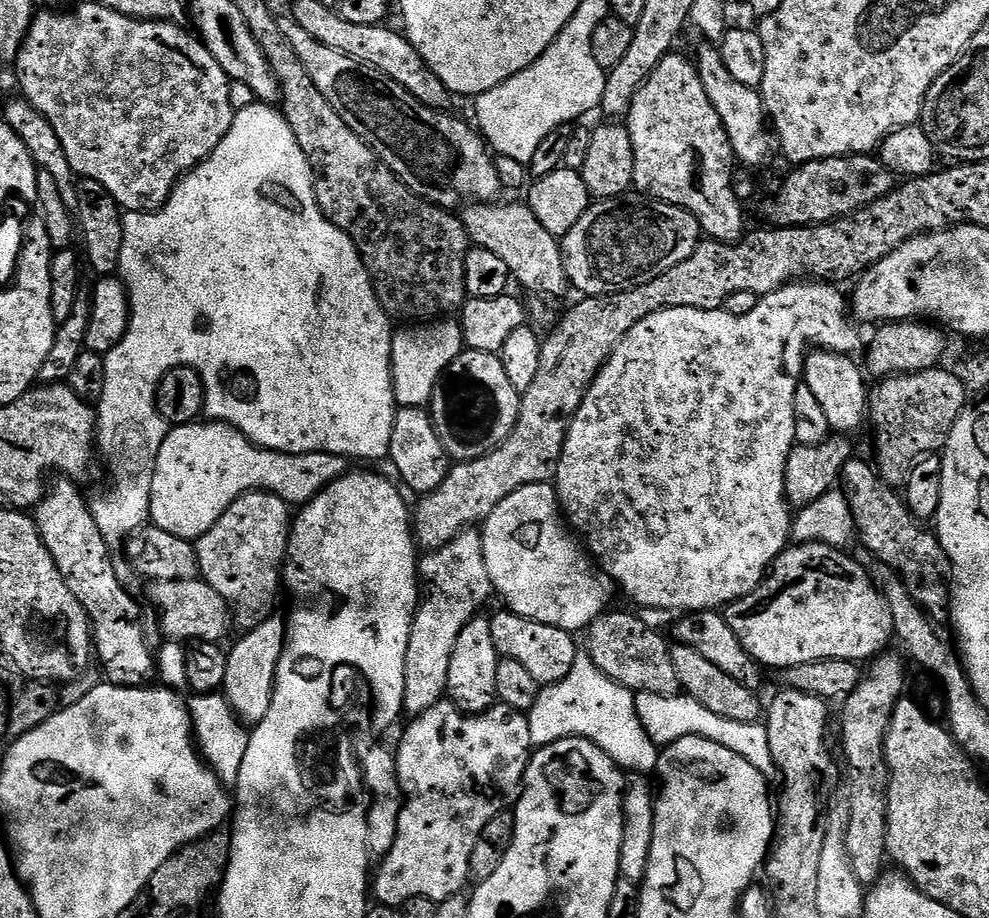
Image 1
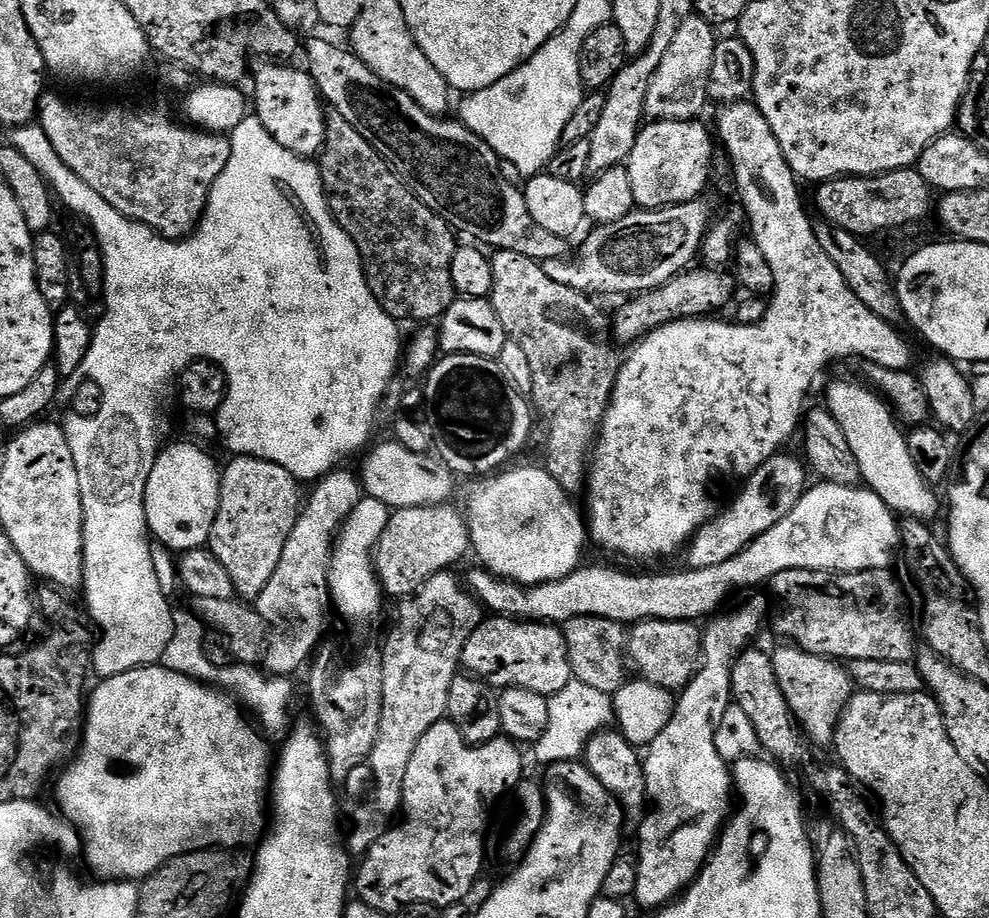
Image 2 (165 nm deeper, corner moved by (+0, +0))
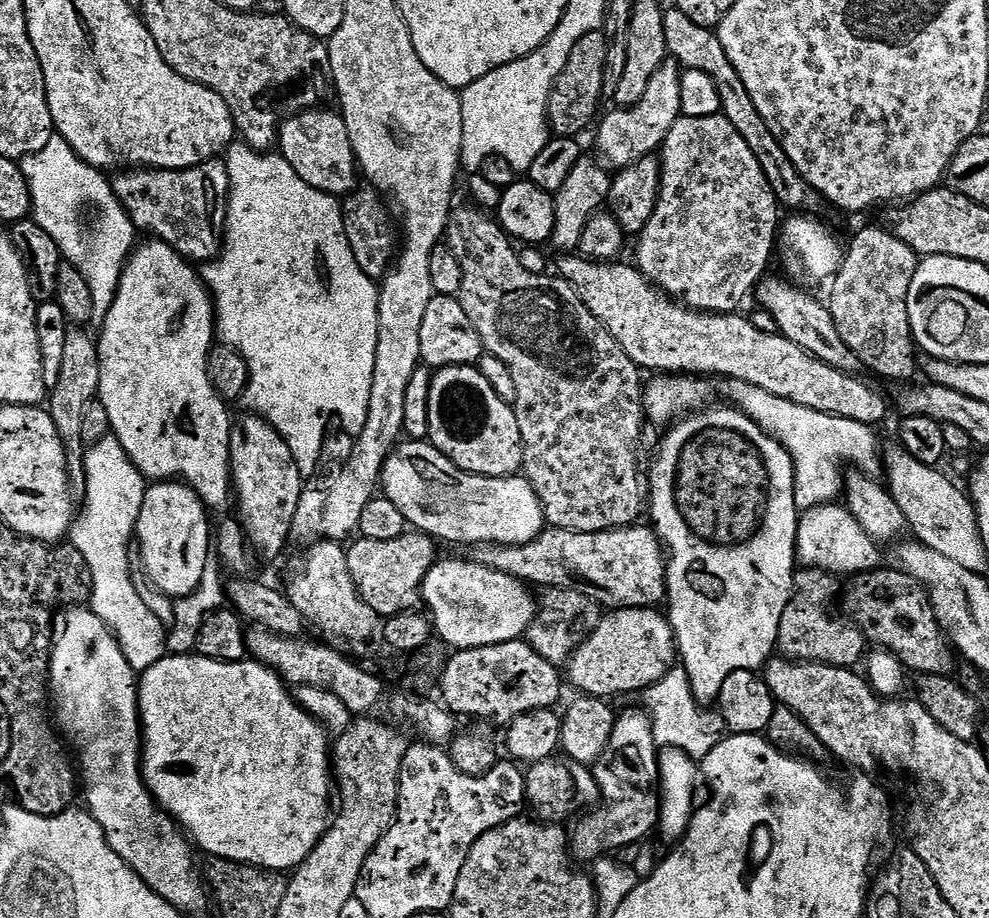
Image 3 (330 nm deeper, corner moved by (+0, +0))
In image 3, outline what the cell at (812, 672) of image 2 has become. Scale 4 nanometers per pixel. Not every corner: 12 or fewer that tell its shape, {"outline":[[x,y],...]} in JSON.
{"outline":[[797,571],[778,622],[781,657],[850,669],[866,641],[832,613],[837,577]]}

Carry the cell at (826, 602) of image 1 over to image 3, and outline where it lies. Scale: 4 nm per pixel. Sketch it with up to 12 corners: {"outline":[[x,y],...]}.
{"outline":[[887,566],[844,608],[909,673],[952,676],[958,656],[924,587]]}

